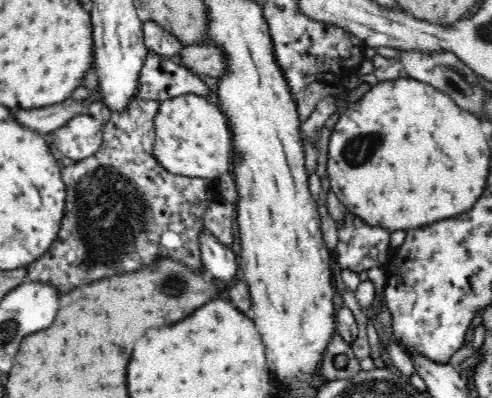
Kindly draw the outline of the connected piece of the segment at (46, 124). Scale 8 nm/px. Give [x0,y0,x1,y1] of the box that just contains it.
[16,99,86,135]

